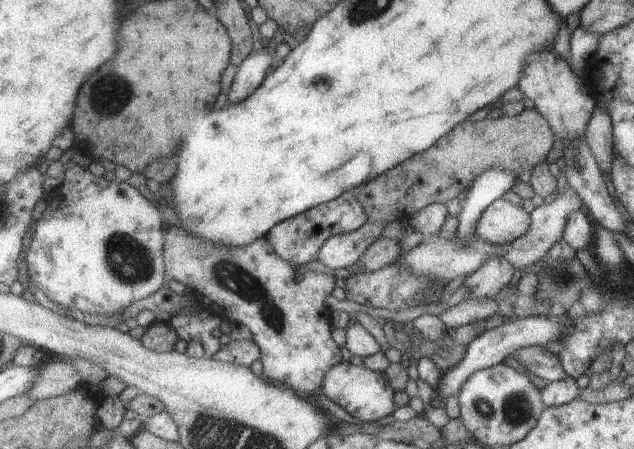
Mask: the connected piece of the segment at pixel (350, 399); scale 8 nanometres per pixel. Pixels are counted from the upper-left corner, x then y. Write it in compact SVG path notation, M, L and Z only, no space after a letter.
M342 361L332 367L321 386L321 393L340 404L346 412L362 423L379 421L396 410L395 390L388 384L388 378L382 372L374 372L366 366L356 366L352 362Z

